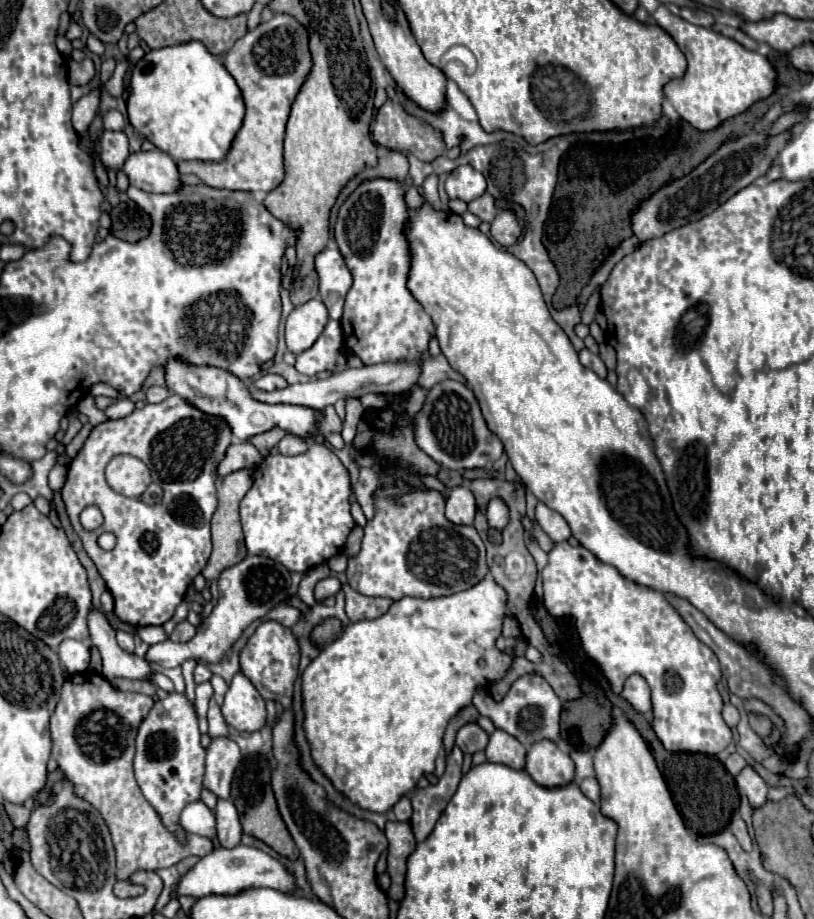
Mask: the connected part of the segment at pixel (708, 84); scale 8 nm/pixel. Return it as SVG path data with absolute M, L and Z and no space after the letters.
M664 4L652 14L656 24L662 26L686 54L688 68L682 80L672 80L664 92L676 112L696 130L708 132L738 114L744 114L752 104L774 94L778 86L778 72L766 56L746 50L736 40L726 38L710 28L694 26L680 16L674 16Z

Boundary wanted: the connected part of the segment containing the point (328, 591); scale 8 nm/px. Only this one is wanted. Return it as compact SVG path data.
M324 578L316 584L314 588L314 598L316 600L324 600L328 596L334 596L340 590L340 580L338 578Z

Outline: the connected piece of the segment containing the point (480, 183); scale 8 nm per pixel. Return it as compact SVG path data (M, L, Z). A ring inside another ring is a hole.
M460 166L448 176L446 192L450 198L472 202L486 192L486 178L478 170L472 170L472 166Z

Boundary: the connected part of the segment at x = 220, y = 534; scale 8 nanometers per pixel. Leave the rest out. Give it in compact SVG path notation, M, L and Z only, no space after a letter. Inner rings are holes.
M238 470L236 474L228 474L224 478L216 480L216 490L218 490L218 510L212 516L212 542L214 542L214 550L212 556L206 564L206 568L202 570L206 580L218 580L218 576L226 570L236 566L238 562L242 562L248 554L246 544L244 544L244 536L242 536L242 526L240 526L240 516L238 516L238 504L244 498L244 494L252 488L252 474L250 470Z

